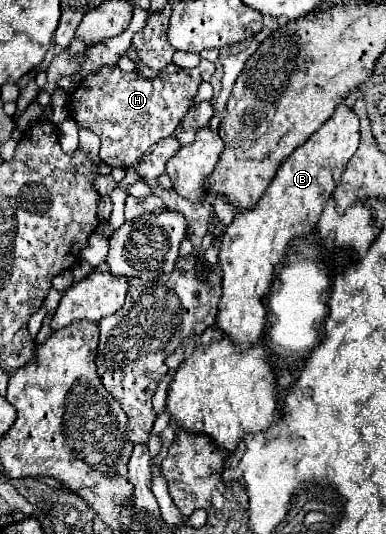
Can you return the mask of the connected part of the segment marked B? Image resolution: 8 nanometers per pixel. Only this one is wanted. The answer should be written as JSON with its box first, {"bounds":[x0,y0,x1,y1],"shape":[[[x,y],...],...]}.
{"bounds":[216,99,360,349],"shape":[[[344,99],[334,115],[302,145],[296,147],[276,171],[264,197],[250,211],[238,211],[226,227],[220,247],[222,263],[222,299],[216,315],[216,327],[224,331],[238,347],[246,349],[258,343],[264,333],[266,309],[262,299],[268,295],[274,269],[288,251],[290,241],[306,237],[318,223],[326,199],[336,189],[340,175],[356,153],[360,141],[360,119]]]}

